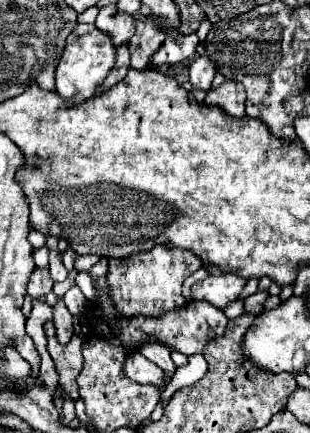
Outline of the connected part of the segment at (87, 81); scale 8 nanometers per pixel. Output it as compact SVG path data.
M84 23L76 25L74 33L70 33L66 39L64 53L56 67L56 93L64 99L66 105L78 105L90 99L96 87L114 67L114 61L116 61L116 49L110 45L110 37L106 37L106 33L98 33L94 25L84 25Z

